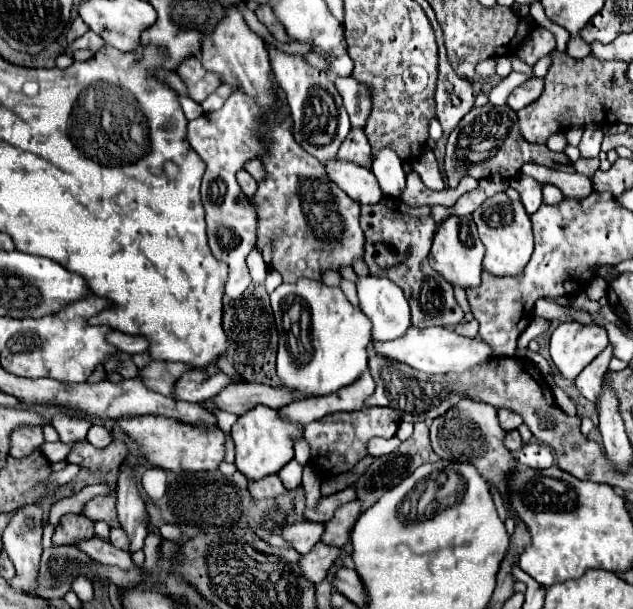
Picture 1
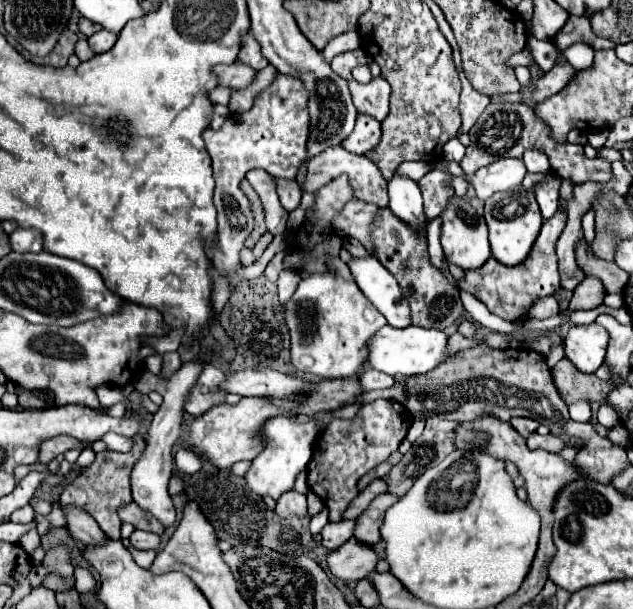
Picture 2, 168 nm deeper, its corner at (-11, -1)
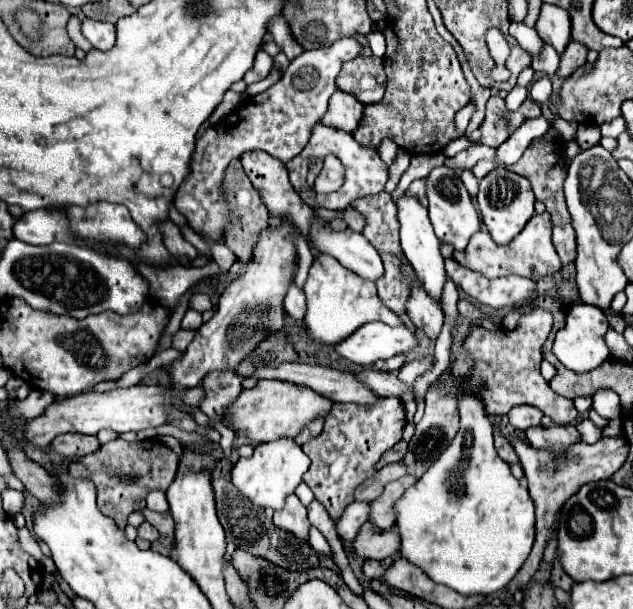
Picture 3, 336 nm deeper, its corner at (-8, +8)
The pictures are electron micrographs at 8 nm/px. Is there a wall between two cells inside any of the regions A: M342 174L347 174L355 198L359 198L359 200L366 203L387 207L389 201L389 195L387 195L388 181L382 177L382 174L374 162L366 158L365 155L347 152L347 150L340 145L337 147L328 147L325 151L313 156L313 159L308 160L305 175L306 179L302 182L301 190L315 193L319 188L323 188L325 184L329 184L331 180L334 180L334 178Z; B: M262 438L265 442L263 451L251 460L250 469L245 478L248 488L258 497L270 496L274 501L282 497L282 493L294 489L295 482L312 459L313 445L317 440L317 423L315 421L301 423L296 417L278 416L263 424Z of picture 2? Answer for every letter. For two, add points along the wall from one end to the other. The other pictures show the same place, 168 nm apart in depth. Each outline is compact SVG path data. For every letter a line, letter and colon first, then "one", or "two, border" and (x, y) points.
A: one
B: one

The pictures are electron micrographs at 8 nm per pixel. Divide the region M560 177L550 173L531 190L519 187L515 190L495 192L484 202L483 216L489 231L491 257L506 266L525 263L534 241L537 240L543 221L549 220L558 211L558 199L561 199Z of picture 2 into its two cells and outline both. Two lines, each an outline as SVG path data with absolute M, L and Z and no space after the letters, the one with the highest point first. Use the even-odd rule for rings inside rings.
M550 173L544 180L534 185L536 201L539 204L539 211L543 221L549 220L558 211L558 199L561 199L560 177Z
M519 187L515 190L495 192L488 200L485 200L483 216L489 231L491 257L511 267L525 263L543 223L534 190L524 190Z

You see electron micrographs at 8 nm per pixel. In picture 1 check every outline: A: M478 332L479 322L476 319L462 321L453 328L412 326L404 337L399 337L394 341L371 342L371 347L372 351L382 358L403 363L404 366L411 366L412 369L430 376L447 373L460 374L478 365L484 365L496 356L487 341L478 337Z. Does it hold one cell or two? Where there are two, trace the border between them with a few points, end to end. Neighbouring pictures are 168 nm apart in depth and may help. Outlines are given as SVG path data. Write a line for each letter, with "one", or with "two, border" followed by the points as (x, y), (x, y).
A: two, border (451, 328), (458, 334), (468, 337), (477, 336)

